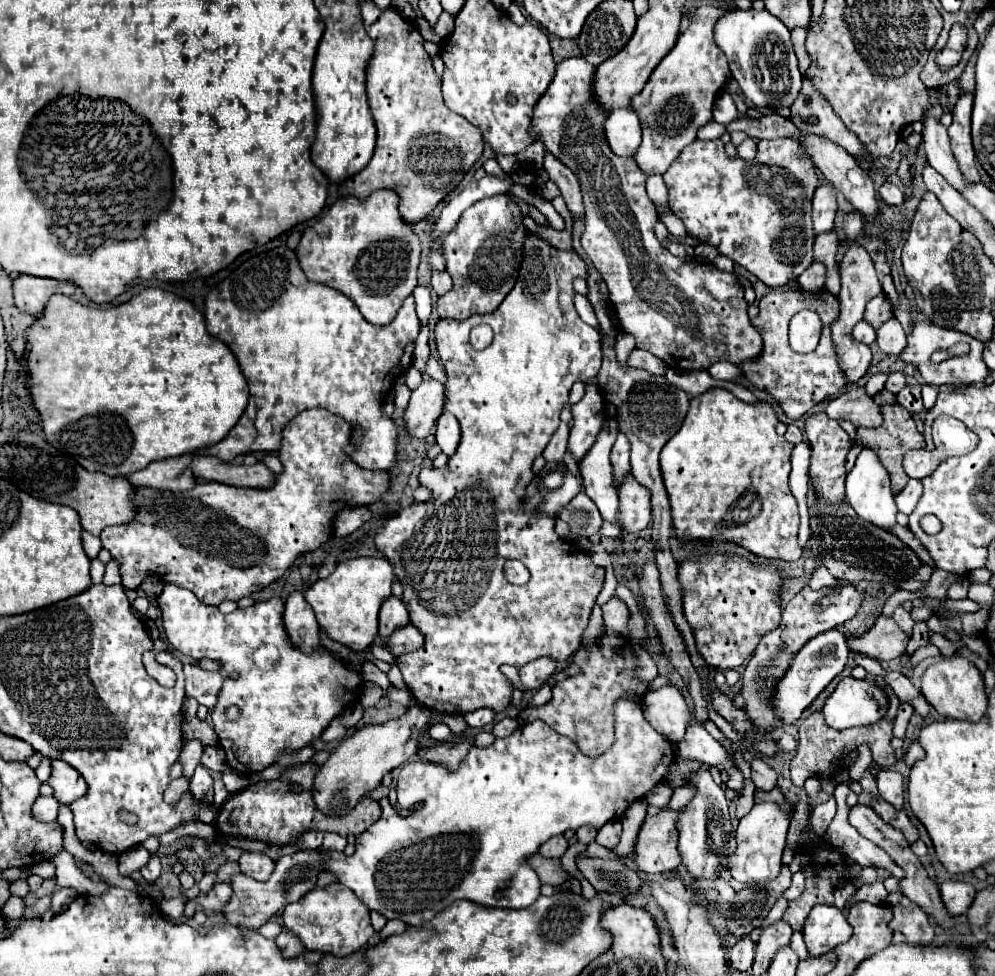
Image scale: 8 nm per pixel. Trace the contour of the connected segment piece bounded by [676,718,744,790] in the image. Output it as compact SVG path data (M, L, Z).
M694 718L690 720L690 726L688 726L682 742L676 744L676 750L678 750L676 754L684 760L698 760L706 766L716 766L720 772L728 774L728 782L726 782L728 788L732 788L732 790L744 788L742 772L732 766L724 748Z

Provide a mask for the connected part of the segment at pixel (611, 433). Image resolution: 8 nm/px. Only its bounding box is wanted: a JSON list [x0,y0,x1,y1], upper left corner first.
[578,418,618,522]

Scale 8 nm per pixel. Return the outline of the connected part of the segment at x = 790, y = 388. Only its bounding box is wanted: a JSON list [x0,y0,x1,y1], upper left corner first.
[742,290,846,420]

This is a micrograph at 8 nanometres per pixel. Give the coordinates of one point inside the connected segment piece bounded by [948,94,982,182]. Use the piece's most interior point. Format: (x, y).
(960, 140)

